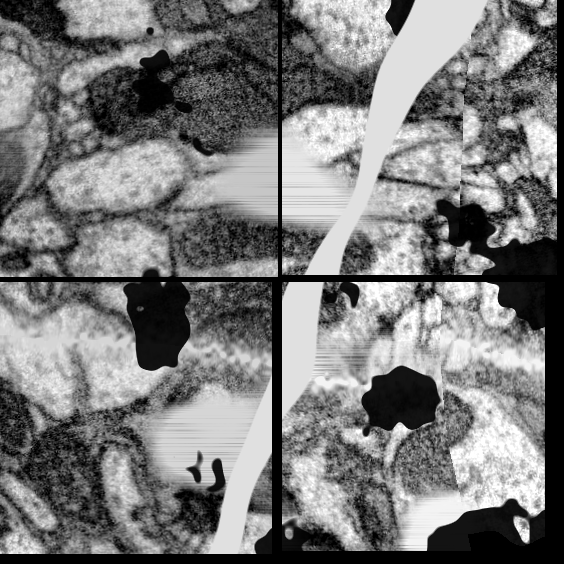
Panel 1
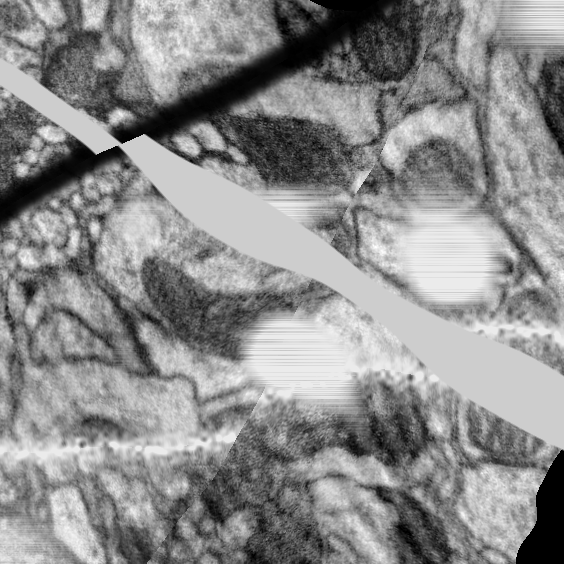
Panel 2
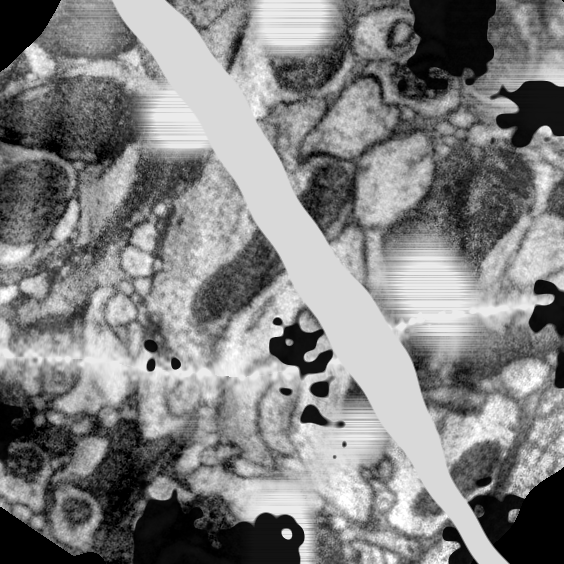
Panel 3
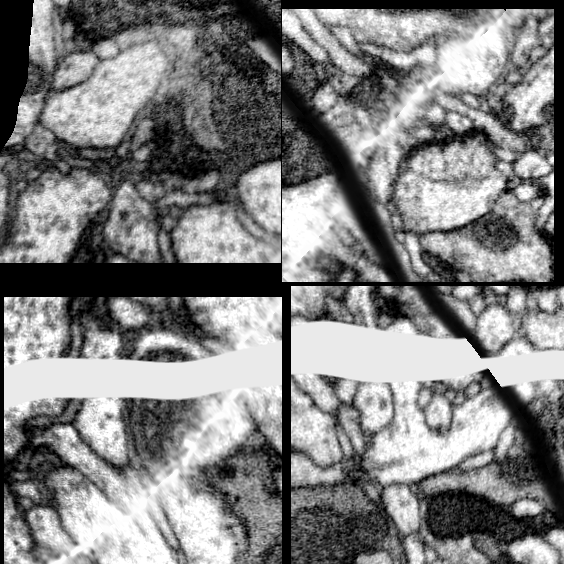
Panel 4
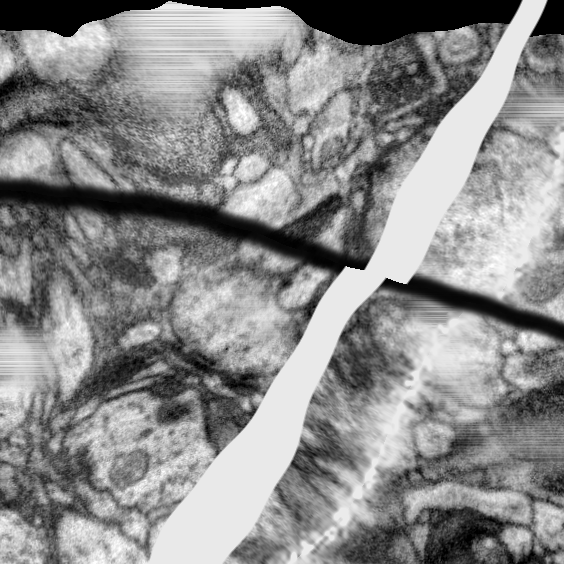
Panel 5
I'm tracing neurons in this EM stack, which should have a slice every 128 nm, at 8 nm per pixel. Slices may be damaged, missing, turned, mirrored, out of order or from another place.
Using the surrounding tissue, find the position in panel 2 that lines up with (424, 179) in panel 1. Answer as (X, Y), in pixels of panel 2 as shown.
(85, 320)

